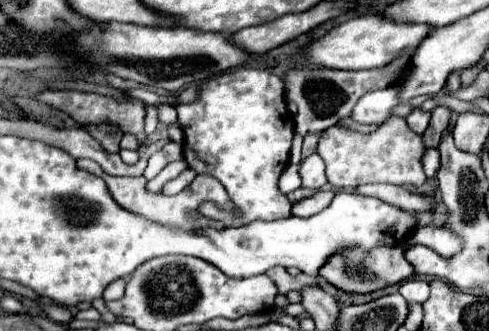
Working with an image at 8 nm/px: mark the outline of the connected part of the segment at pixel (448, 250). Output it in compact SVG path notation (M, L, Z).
M417 228L411 238L407 238L407 244L423 244L433 250L437 250L441 256L449 258L455 252L461 250L461 240L457 234L453 234L447 228Z

